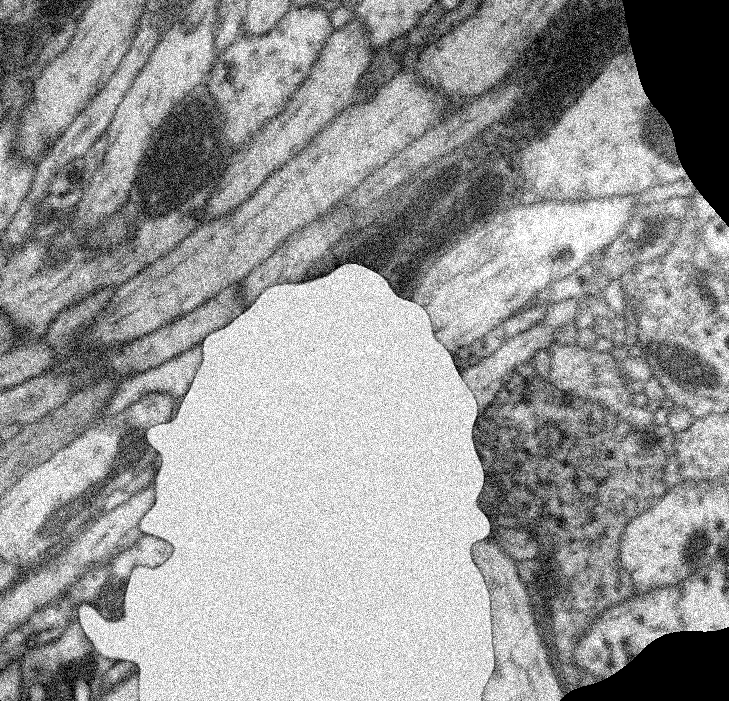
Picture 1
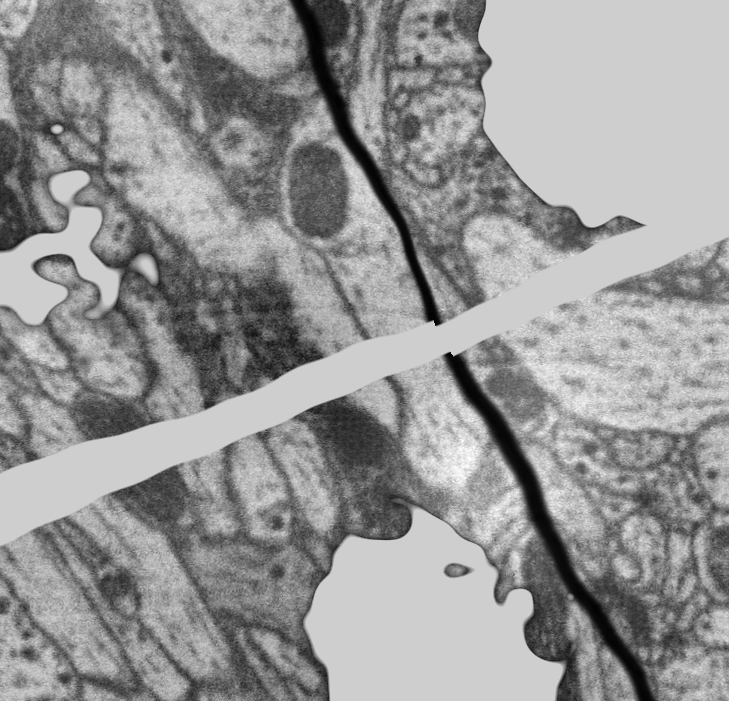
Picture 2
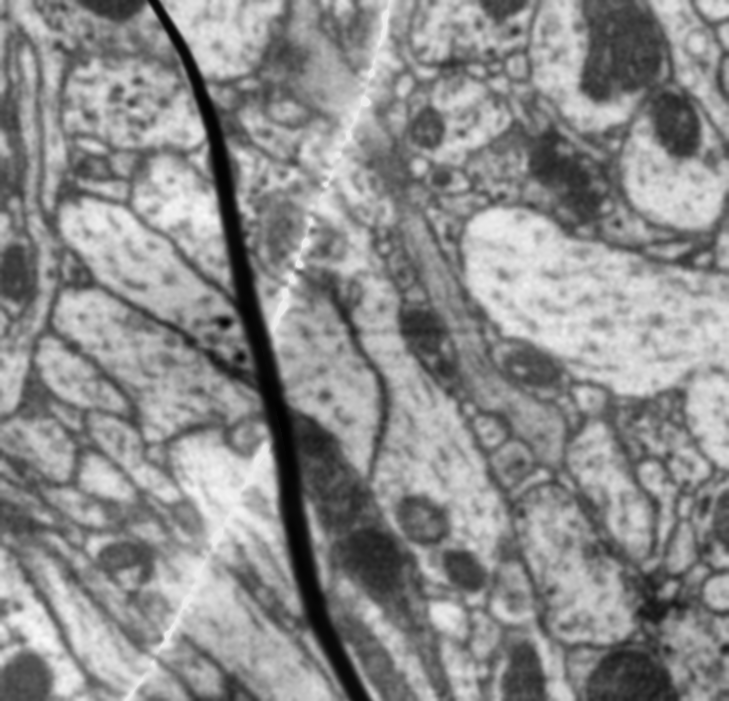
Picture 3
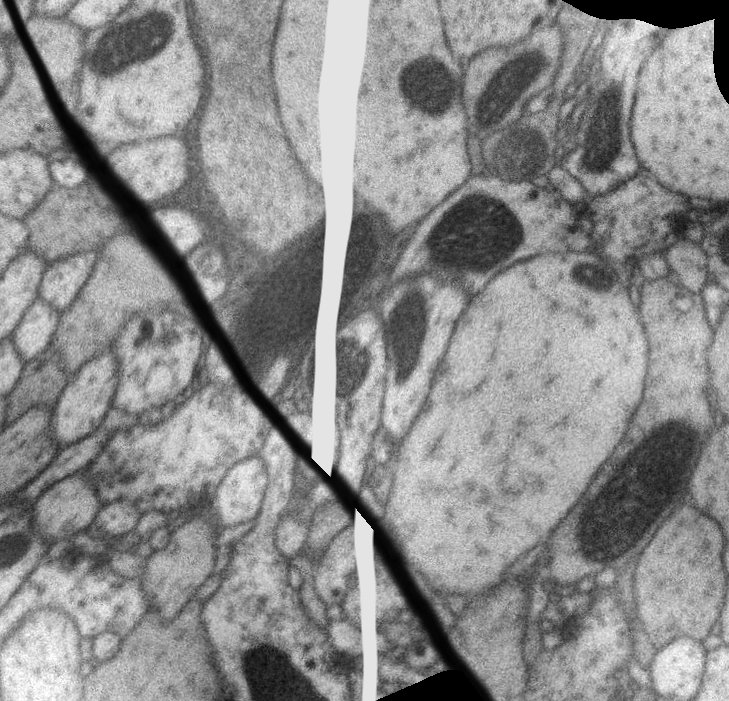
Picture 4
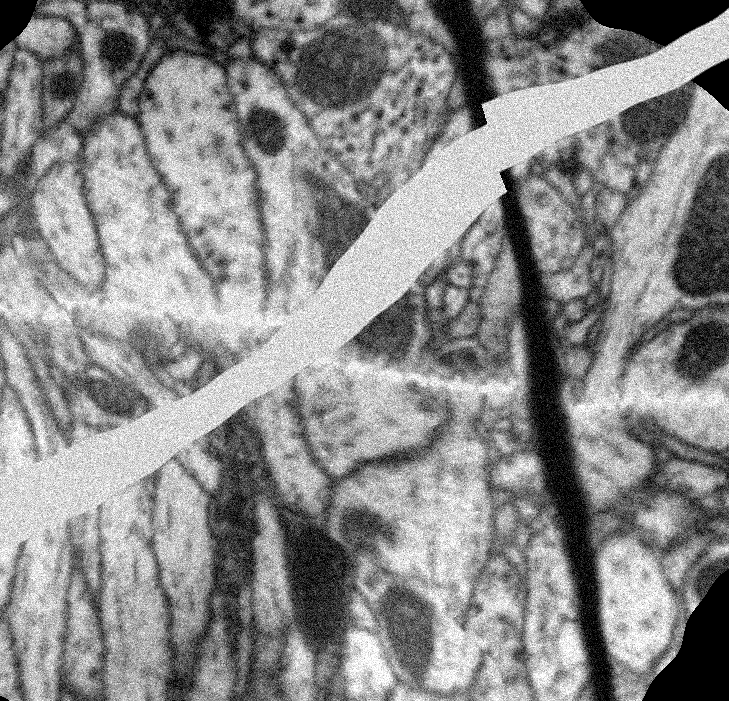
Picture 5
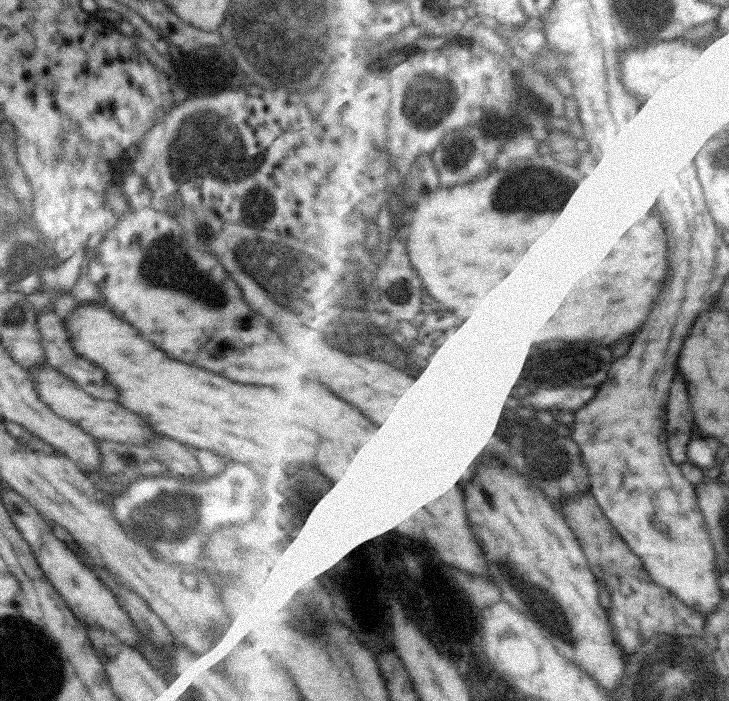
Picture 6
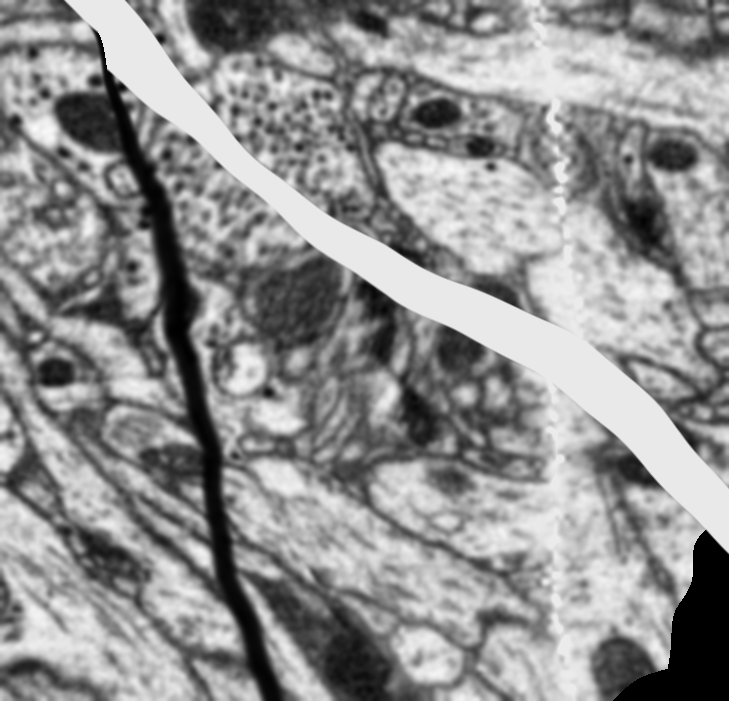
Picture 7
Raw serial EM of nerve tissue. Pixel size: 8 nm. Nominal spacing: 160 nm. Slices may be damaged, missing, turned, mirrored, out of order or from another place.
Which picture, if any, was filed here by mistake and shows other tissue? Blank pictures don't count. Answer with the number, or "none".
4

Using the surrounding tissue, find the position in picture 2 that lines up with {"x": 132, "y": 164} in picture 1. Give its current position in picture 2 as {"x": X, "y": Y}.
{"x": 125, "y": 528}

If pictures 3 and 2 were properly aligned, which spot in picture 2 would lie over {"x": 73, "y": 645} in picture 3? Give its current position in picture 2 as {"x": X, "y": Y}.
{"x": 85, "y": 671}

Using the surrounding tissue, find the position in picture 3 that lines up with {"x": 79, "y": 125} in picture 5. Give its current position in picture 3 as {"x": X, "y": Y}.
{"x": 57, "y": 320}

